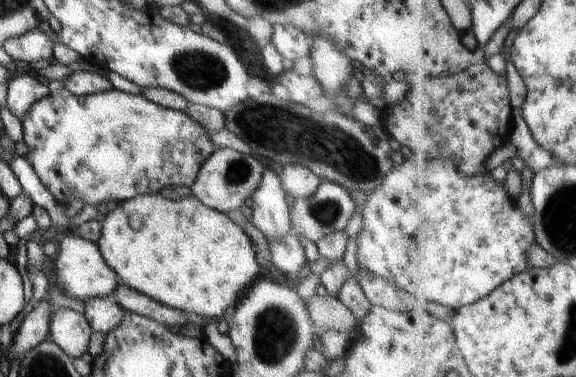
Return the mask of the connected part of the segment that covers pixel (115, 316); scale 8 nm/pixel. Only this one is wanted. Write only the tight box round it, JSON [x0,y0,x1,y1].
[82,297,124,335]

